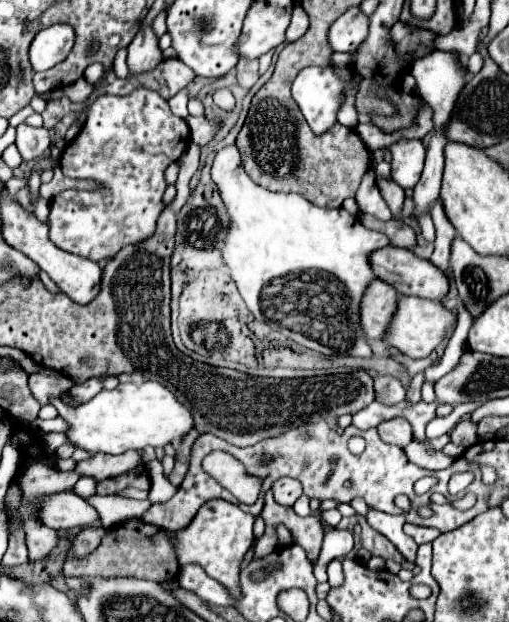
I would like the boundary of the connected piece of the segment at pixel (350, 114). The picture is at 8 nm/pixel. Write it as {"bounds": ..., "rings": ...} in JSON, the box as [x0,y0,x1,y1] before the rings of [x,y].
{"bounds":[339,91,359,129],"rings":[[[349,91],[345,107],[343,107],[343,109],[341,109],[341,113],[339,113],[339,123],[341,123],[341,125],[347,125],[347,127],[351,127],[351,129],[355,129],[355,127],[359,125],[359,119],[357,119],[354,103],[355,92]]]}

